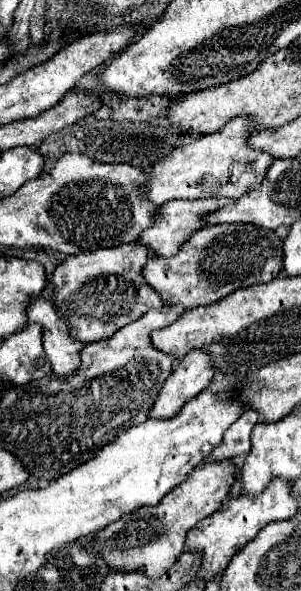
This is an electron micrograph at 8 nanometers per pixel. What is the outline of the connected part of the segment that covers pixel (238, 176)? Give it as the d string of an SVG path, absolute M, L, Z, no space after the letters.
M247 117L231 119L223 129L189 141L177 147L171 155L157 161L147 173L147 191L143 191L151 203L163 205L171 199L209 199L209 197L229 197L239 199L249 189L261 185L267 167L273 163L273 155L267 151L255 151L249 147L249 135L255 133L247 127Z

